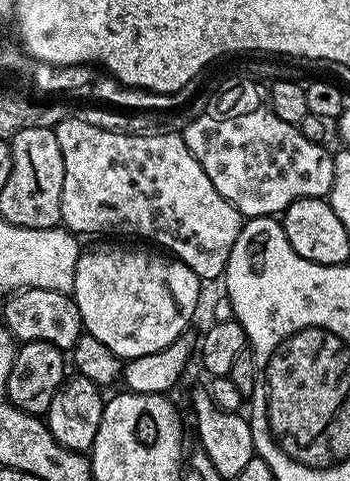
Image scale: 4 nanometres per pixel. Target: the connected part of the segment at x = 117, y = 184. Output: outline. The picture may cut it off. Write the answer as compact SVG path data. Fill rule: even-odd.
M80 120L60 121L53 128L56 133L56 142L60 144L60 153L64 157L64 189L60 193L60 209L62 210L62 223L66 230L75 232L82 237L85 237L85 235L98 235L94 237L139 235L142 238L139 240L149 241L151 244L165 249L173 258L179 259L184 265L188 265L192 269L192 273L196 273L199 279L203 281L209 281L209 279L221 280L225 276L226 262L232 253L232 245L236 245L236 237L242 228L244 216L232 204L224 201L224 197L220 197L220 193L216 193L216 185L212 185L212 181L208 181L208 173L204 173L204 169L200 169L200 161L196 161L196 157L192 157L192 153L188 153L188 145L183 141L181 134L130 134L128 132L110 131L108 128L97 127L94 124L89 124L88 121Z

